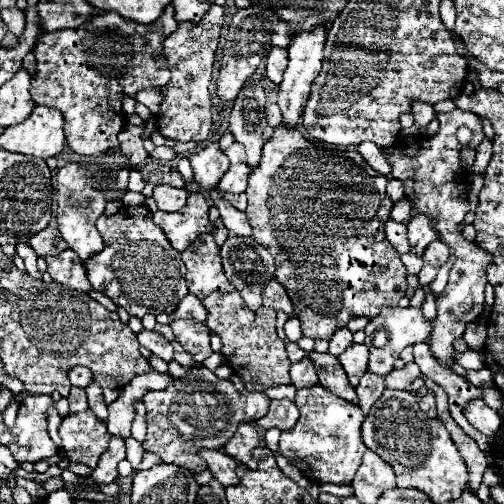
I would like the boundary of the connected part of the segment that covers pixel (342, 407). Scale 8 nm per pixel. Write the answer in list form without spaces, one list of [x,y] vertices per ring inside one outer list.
[[[322,385],[300,389],[296,405],[300,407],[300,419],[294,429],[282,433],[280,453],[314,483],[350,485],[366,451],[360,433],[364,421],[362,409],[328,393]]]

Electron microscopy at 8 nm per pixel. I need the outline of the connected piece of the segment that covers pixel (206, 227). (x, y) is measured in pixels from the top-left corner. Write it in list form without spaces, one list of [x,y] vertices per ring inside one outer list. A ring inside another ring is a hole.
[[[190,193],[184,209],[174,213],[156,211],[152,221],[156,221],[156,225],[164,231],[176,251],[184,251],[202,233],[212,231],[212,223],[208,221],[208,209],[210,203],[202,193]]]

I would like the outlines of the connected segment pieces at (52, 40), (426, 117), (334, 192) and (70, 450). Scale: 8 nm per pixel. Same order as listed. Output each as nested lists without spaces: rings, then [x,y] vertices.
[[[168,5],[164,13],[146,29],[146,25],[138,25],[134,21],[122,19],[114,11],[100,13],[92,17],[92,21],[86,21],[84,25],[76,29],[60,29],[56,33],[44,33],[36,45],[36,73],[32,75],[32,101],[36,105],[46,105],[58,109],[66,123],[64,123],[64,135],[66,145],[78,153],[78,155],[100,155],[110,149],[118,149],[118,133],[126,127],[126,117],[122,109],[122,95],[136,97],[142,89],[152,87],[164,87],[170,81],[170,71],[166,67],[164,55],[162,55],[162,39],[168,37],[178,27],[174,19],[174,7]]]
[[[412,101],[412,115],[414,115],[414,119],[416,119],[416,123],[414,123],[414,127],[412,127],[412,133],[414,133],[416,129],[426,127],[426,125],[436,117],[432,105],[430,105],[430,103],[424,103],[424,101]]]
[[[284,125],[276,127],[274,135],[266,141],[264,149],[262,149],[262,161],[260,165],[250,173],[250,183],[248,183],[248,209],[246,209],[246,217],[252,225],[252,237],[256,239],[256,243],[264,245],[266,249],[270,249],[270,253],[276,259],[276,281],[288,291],[294,309],[298,313],[298,319],[302,323],[302,333],[306,337],[312,339],[330,339],[332,333],[336,333],[336,329],[346,325],[346,315],[348,317],[378,317],[382,307],[396,307],[398,301],[406,295],[406,269],[400,261],[398,251],[388,243],[386,235],[384,235],[384,225],[390,217],[392,211],[392,201],[388,199],[388,195],[384,193],[386,187],[386,177],[382,177],[380,173],[376,173],[372,167],[368,167],[368,163],[360,157],[358,151],[348,151],[348,149],[338,149],[338,147],[322,147],[314,141],[308,141],[298,129],[286,129]]]
[[[90,409],[64,417],[60,425],[60,437],[68,459],[84,463],[90,469],[98,465],[98,459],[110,441],[106,425],[100,419],[92,417]]]

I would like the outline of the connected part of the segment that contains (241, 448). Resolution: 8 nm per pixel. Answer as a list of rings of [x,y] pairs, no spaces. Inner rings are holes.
[[[240,423],[238,431],[232,435],[232,439],[226,443],[224,451],[226,455],[230,455],[232,459],[236,459],[238,463],[256,469],[256,461],[252,457],[252,449],[260,445],[260,437],[254,429],[254,425],[250,423]]]

